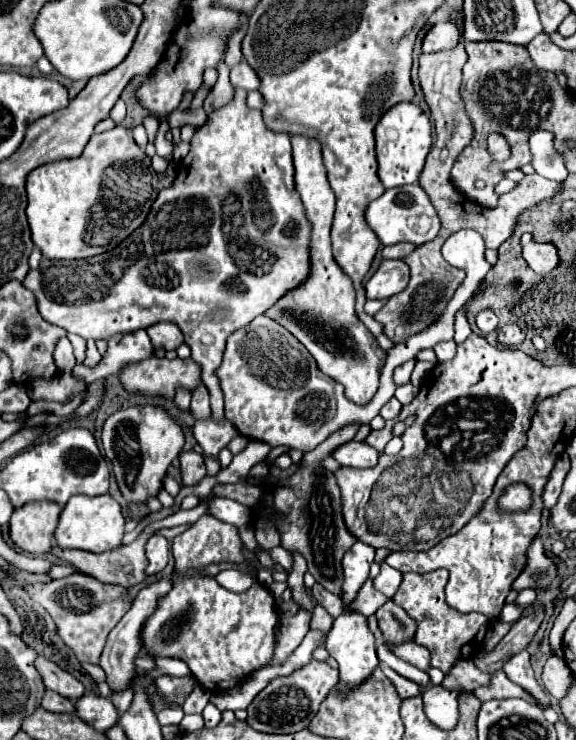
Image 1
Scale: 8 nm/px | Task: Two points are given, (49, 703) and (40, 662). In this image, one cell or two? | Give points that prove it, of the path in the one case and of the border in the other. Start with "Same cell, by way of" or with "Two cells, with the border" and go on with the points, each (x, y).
Two cells, with the border (46, 689), (56, 691), (57, 693), (59, 693), (59, 695), (63, 695), (63, 697), (68, 697), (71, 701), (74, 702)

